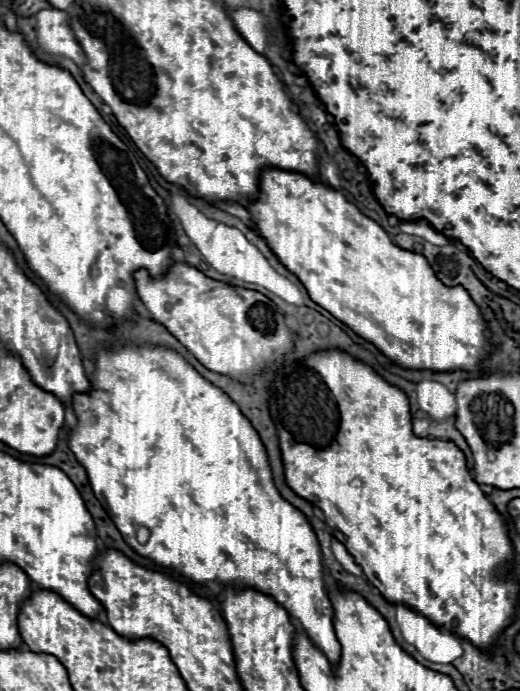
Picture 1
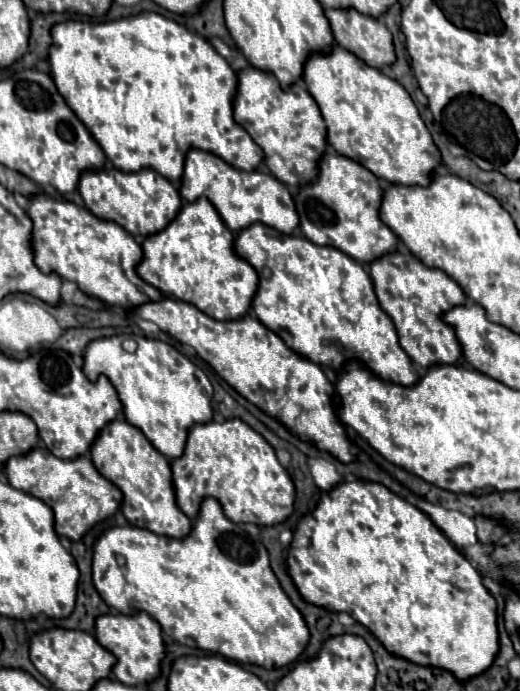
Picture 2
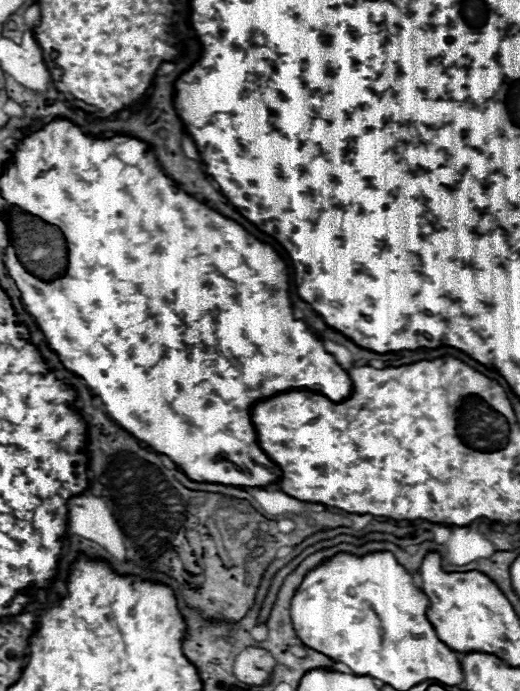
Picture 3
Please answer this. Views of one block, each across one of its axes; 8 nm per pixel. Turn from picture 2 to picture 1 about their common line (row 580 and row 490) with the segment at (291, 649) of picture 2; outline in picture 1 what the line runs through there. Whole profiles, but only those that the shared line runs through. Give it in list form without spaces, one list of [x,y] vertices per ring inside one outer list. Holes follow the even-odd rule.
[[[122,346],[116,350],[102,350],[96,356],[96,372],[94,372],[94,386],[88,394],[76,394],[74,396],[74,412],[78,416],[78,426],[70,432],[70,450],[76,454],[78,462],[86,468],[90,486],[94,490],[94,496],[98,496],[102,508],[110,514],[116,528],[120,530],[122,538],[140,554],[150,558],[152,562],[160,564],[162,568],[174,570],[178,576],[192,580],[194,584],[208,584],[218,582],[220,586],[228,586],[234,590],[252,588],[256,592],[262,592],[270,596],[276,604],[286,608],[290,616],[302,626],[302,630],[308,634],[308,638],[322,650],[322,654],[328,658],[332,666],[338,666],[340,662],[340,642],[336,640],[334,632],[334,608],[328,598],[328,590],[324,584],[324,570],[322,570],[322,550],[316,538],[316,532],[308,518],[292,506],[288,500],[280,496],[280,492],[274,486],[272,470],[268,464],[266,448],[258,436],[258,432],[252,428],[252,424],[244,418],[244,414],[238,410],[238,406],[214,384],[204,380],[180,354],[166,350],[166,348],[152,348],[152,346]],[[140,528],[148,528],[150,538],[146,544],[140,544],[136,534]]]

